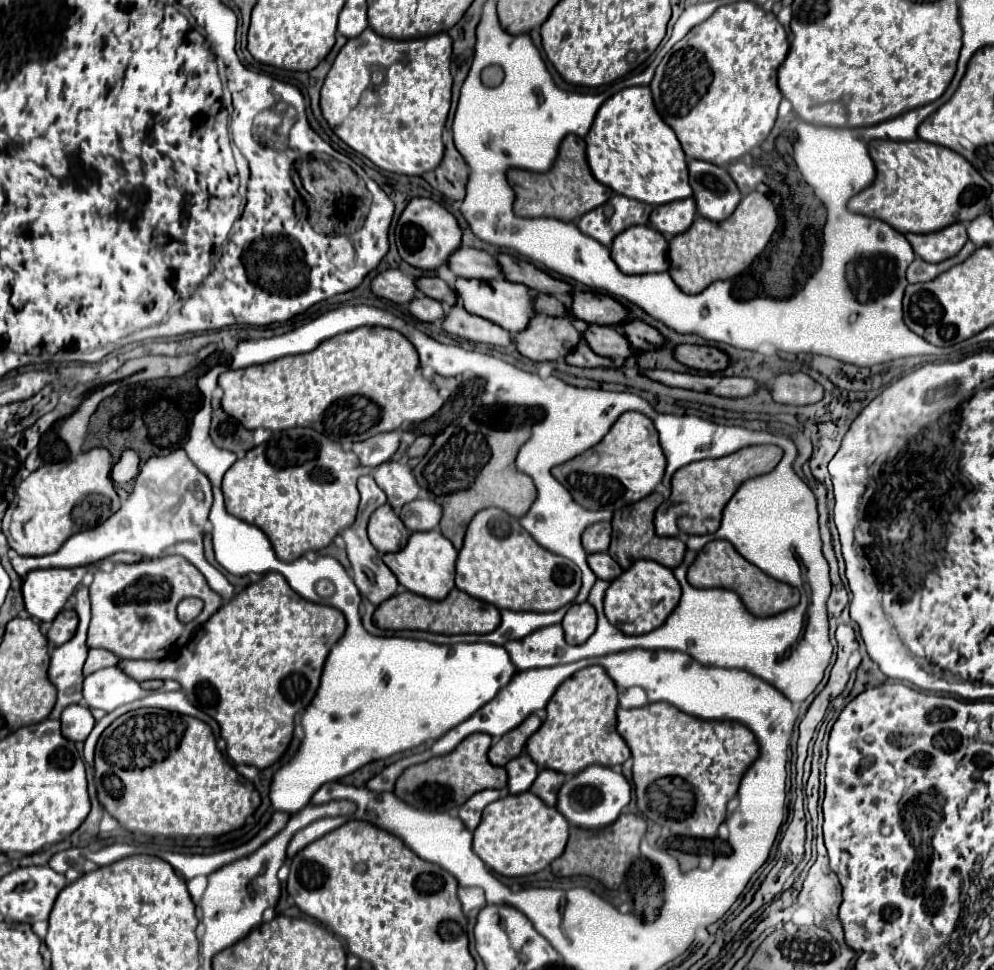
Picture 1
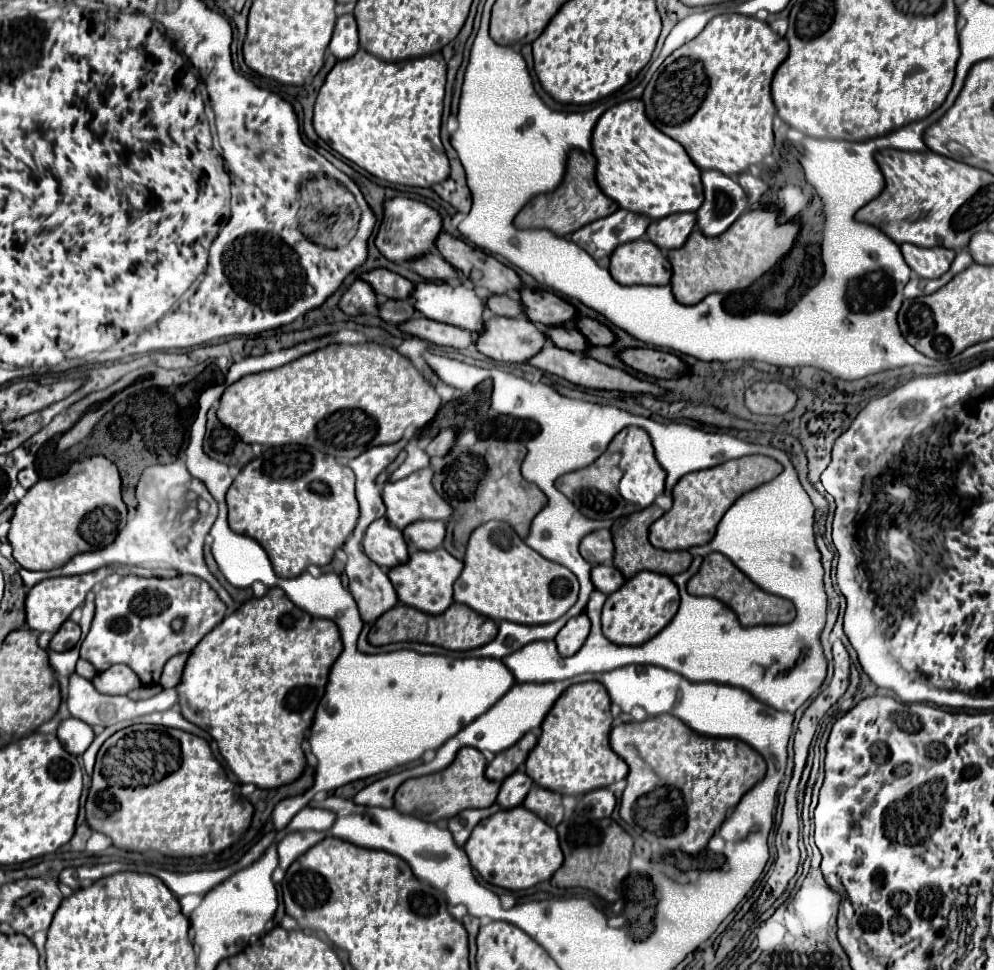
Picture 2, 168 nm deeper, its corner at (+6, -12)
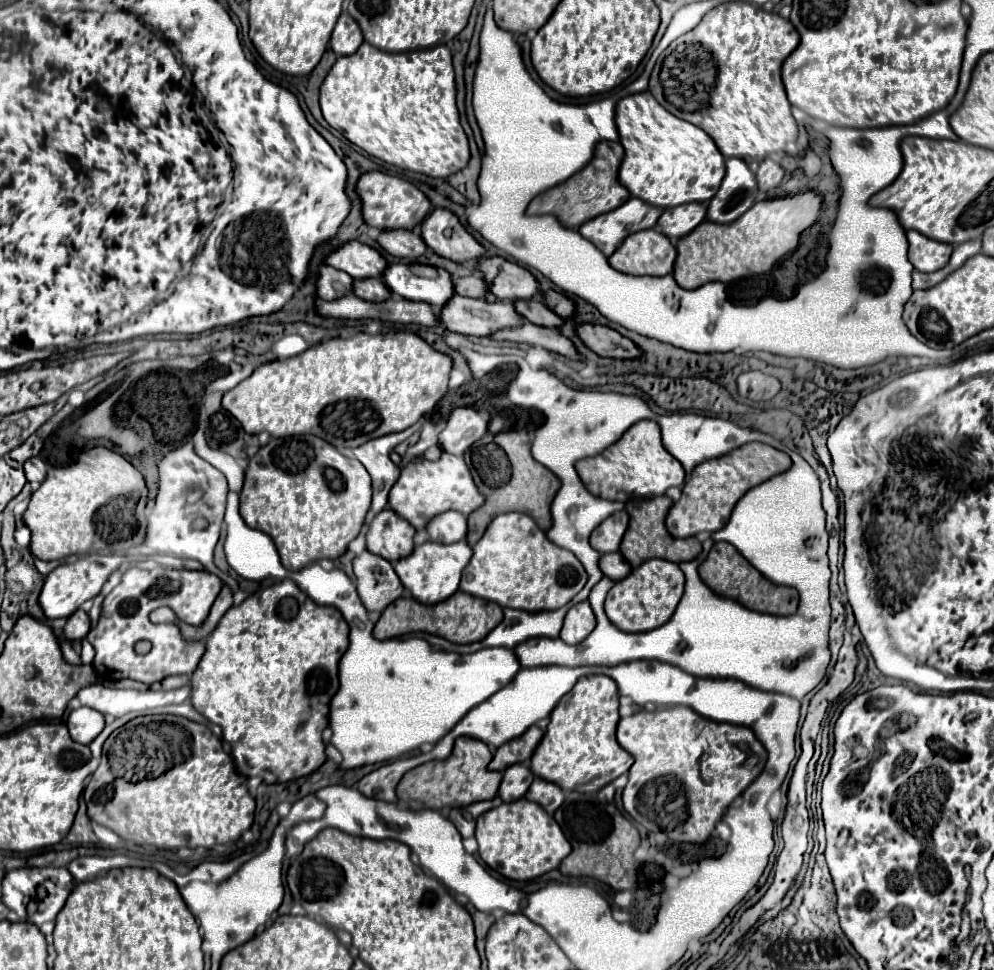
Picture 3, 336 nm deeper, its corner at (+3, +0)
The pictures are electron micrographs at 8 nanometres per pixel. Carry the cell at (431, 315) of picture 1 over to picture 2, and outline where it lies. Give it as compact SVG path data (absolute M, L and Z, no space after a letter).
M387 300L387 302L381 302L381 308L379 308L379 316L389 322L389 324L403 324L411 318L417 316L417 310L413 306L413 302L399 302L399 300Z

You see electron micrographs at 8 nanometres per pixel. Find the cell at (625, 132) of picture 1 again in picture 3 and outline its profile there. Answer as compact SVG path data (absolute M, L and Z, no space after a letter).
M638 92L618 102L618 132L620 142L626 150L626 158L622 160L618 178L632 196L638 196L640 200L658 208L674 208L690 202L708 202L718 192L726 176L726 160L716 142L698 126L670 114L664 106L656 102L650 92Z

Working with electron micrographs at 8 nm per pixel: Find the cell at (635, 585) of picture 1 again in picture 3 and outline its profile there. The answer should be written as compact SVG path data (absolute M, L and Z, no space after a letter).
M652 558L646 560L642 566L634 568L624 580L612 586L604 608L610 622L618 626L622 632L648 632L666 624L672 618L682 594L684 594L684 574L678 568L678 564Z

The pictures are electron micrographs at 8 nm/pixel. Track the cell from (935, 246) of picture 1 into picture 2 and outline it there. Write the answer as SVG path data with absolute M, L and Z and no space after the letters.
M903 244L901 246L903 258L907 262L907 266L919 274L921 278L939 278L943 276L953 258L955 258L955 250L949 248L919 248L915 244Z

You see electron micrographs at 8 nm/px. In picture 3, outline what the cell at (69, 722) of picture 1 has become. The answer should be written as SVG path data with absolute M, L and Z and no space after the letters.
M84 706L72 710L68 718L70 736L74 738L74 742L82 742L82 744L90 744L104 730L104 726L106 726L104 716L98 710L90 710Z

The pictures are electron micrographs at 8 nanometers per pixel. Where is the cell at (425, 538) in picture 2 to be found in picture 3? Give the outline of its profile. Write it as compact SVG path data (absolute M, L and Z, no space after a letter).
M444 512L430 520L426 532L430 534L430 540L442 542L442 544L454 544L466 538L468 524L466 516L460 512Z

